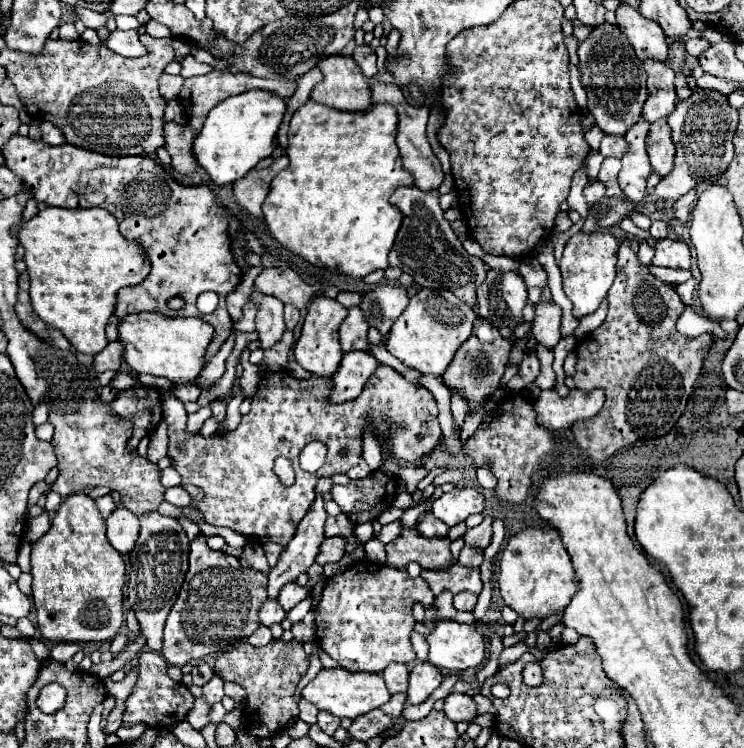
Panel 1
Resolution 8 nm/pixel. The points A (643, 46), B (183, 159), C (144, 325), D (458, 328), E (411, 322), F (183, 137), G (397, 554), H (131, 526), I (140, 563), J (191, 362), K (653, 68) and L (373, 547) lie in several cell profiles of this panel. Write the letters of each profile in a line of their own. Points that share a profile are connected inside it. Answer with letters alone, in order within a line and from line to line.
A
B F
C J
D E
G
H
I
K
L

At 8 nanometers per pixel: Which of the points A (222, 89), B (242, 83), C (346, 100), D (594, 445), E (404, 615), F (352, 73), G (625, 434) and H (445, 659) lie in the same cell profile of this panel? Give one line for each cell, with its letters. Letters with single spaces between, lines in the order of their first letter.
A B
C F
D G
E
H

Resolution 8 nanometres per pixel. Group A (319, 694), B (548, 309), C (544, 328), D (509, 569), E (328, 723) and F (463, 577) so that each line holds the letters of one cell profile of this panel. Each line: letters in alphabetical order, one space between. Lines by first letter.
A
B C
D
E
F

